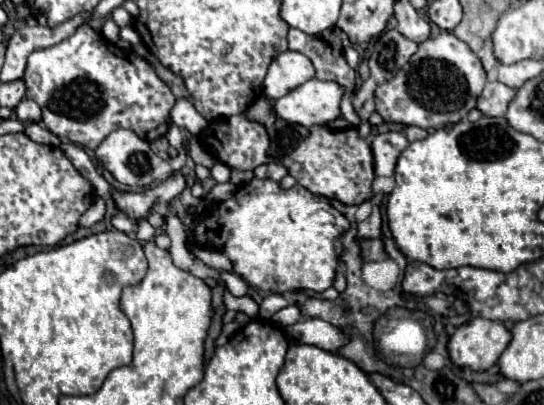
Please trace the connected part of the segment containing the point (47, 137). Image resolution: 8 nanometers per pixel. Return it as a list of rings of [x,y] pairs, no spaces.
[[[36,122],[26,124],[26,126],[24,126],[24,134],[26,134],[28,138],[32,138],[34,142],[38,142],[38,144],[50,144],[50,146],[58,146],[58,144],[60,144],[60,138],[56,138],[52,132],[48,132],[46,128],[42,128],[42,126],[36,124]]]

